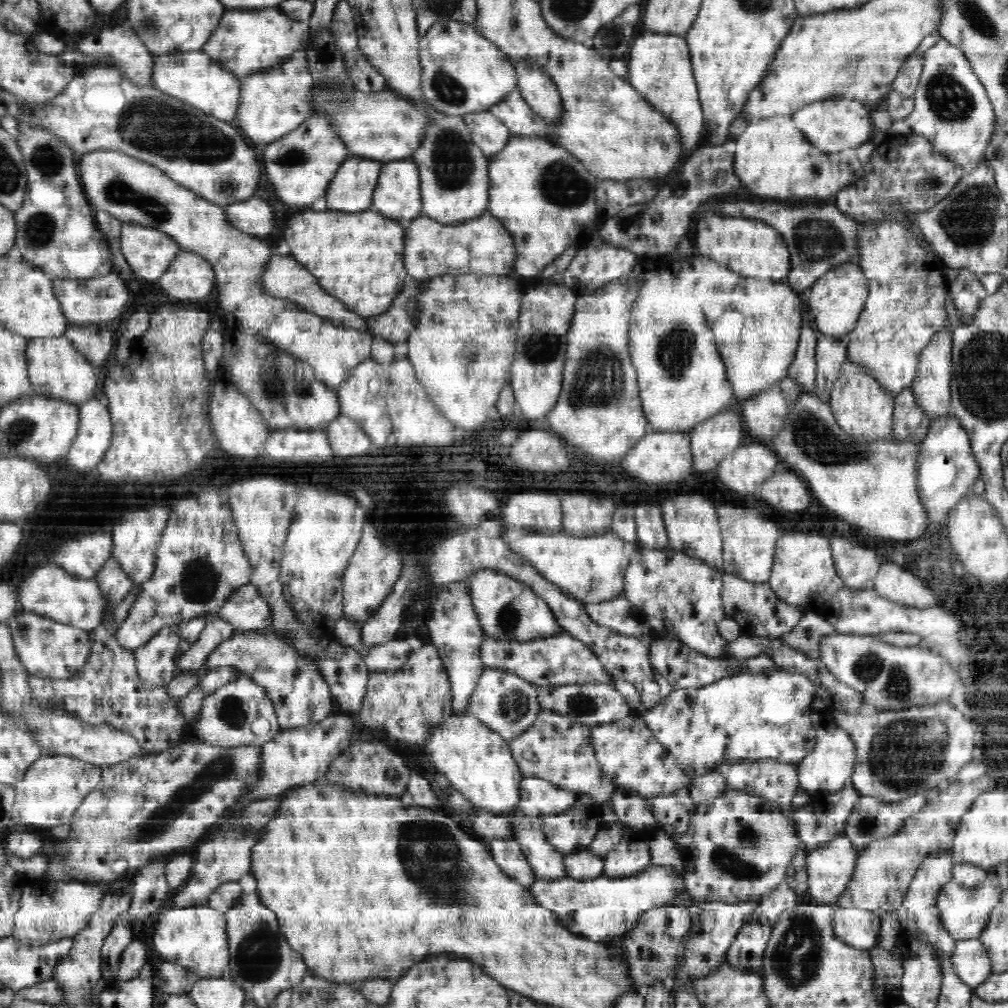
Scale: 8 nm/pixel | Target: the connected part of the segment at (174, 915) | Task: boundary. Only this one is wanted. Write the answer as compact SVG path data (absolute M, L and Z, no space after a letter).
M192 905L186 908L161 908L158 922L152 936L154 950L169 963L176 963L196 973L201 979L228 977L229 938L225 914L206 905Z

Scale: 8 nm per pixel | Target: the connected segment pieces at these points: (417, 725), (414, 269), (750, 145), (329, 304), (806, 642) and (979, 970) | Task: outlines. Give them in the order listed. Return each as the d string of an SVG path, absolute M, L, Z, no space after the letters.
M436 644L435 646L424 646L422 650L412 652L412 656L408 658L408 664L402 670L398 670L396 674L392 674L392 676L388 676L388 673L370 673L368 691L364 695L362 708L357 712L358 716L360 716L360 722L368 730L384 728L396 740L406 740L406 742L412 742L412 744L420 744L420 742L429 740L432 734L436 732L438 726L453 715L453 698L449 676L436 647Z
M487 210L481 217L468 222L442 224L422 214L405 223L404 263L411 278L424 280L442 275L507 275L516 266L516 243L513 236L505 229L501 220L494 218Z
M774 114L750 122L735 142L733 173L749 192L758 196L772 196L780 200L824 200L862 178L871 169L869 160L877 147L872 141L856 147L856 154L828 154L818 152L810 136L794 124L794 114Z
M274 253L272 260L268 266L268 270L264 272L264 289L266 293L270 293L274 297L285 297L286 300L294 301L295 304L302 306L306 312L312 312L319 318L325 318L333 321L334 325L354 330L358 332L368 333L368 322L366 317L358 317L356 313L348 311L344 302L326 294L323 288L318 284L318 279L310 274L307 268L294 260L292 256L279 255Z
M818 610L806 612L798 626L781 636L786 645L803 652L804 655L819 658L819 640L826 635L836 633L834 627L818 613Z
M979 938L959 940L955 944L953 969L970 989L978 988L991 975L991 960Z

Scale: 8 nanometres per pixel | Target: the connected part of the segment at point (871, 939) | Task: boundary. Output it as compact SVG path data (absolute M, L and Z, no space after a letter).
M838 906L833 917L834 934L856 951L870 951L881 932L881 918L869 909Z

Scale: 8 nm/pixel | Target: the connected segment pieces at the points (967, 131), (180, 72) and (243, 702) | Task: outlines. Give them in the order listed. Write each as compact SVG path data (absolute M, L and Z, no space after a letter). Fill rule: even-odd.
M944 39L938 40L931 46L923 54L922 72L913 96L914 108L912 112L905 119L893 122L889 128L889 135L922 135L930 140L939 153L960 166L967 162L977 165L982 163L986 148L988 148L988 144L994 136L994 130L996 130L997 117L980 77L977 76L976 71L972 68L972 63L962 49Z
M201 49L188 52L175 52L156 56L150 85L164 93L185 101L202 112L217 117L218 120L234 122L241 104L242 76L222 67Z
M246 674L238 675L230 680L228 684L218 688L216 692L208 693L202 702L198 717L192 722L185 724L183 738L186 740L208 741L212 746L219 745L246 745L261 746L276 738L282 730L273 707L273 702L268 696L266 689L256 684ZM264 718L271 724L267 734L256 735L250 729L252 722Z

